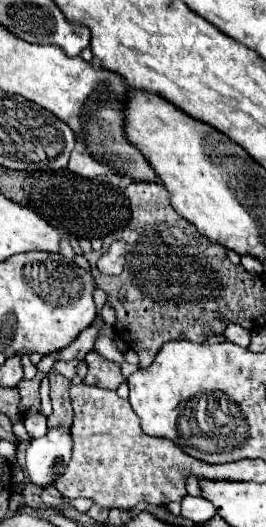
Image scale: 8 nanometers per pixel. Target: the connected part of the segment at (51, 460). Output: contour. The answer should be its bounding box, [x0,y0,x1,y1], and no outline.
[25,429,71,487]

